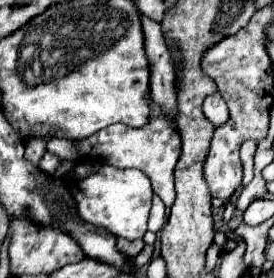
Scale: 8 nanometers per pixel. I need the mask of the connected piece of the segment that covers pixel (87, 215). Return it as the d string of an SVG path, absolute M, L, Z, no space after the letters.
M103 165L99 173L93 173L87 179L77 181L77 185L71 187L71 191L75 191L79 215L83 215L83 219L87 219L89 223L103 227L113 235L125 237L129 241L145 235L153 189L147 175L139 169L117 169L111 165Z

